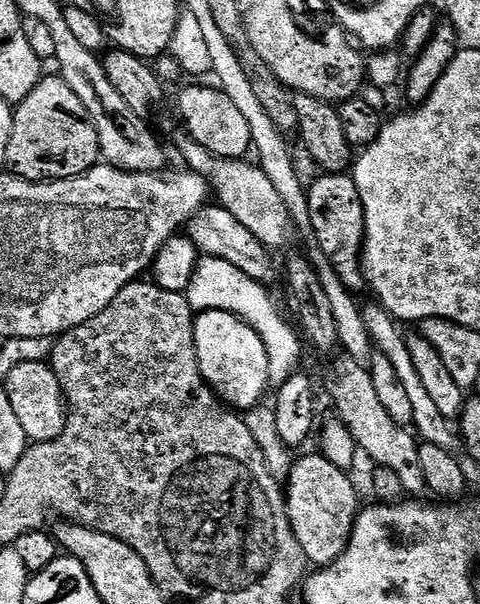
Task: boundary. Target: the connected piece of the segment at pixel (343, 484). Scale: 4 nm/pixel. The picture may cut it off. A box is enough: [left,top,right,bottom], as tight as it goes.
[286,453,362,568]

